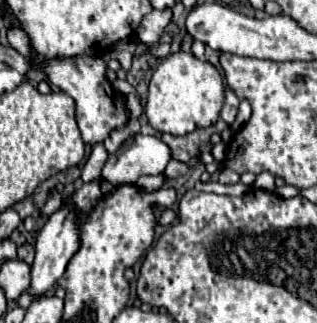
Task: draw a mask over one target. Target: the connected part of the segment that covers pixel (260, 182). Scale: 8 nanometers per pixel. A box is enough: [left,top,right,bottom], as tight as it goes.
[253,172,275,192]

